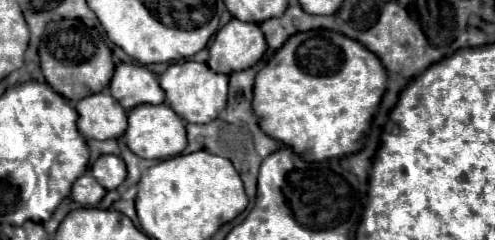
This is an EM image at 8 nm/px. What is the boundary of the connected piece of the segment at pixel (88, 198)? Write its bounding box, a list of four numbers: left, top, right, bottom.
[73,173,105,207]

